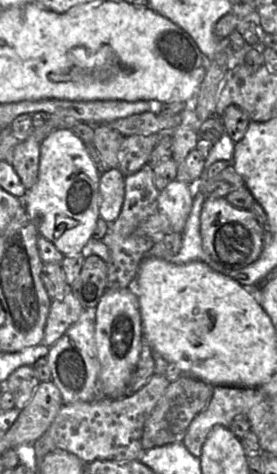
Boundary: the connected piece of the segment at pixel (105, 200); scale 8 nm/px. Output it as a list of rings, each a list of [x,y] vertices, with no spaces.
[[[118,167],[100,174],[99,214],[107,224],[118,218],[124,201],[124,191],[124,176]]]

